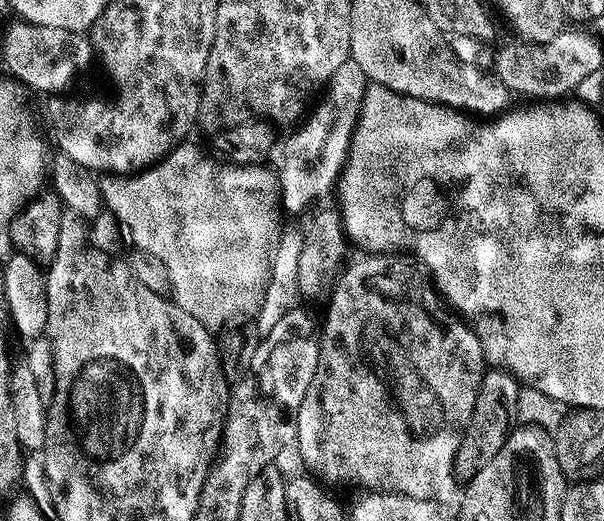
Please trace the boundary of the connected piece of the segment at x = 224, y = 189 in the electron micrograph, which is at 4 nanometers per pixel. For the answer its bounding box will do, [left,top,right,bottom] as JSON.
[98,141,304,338]

